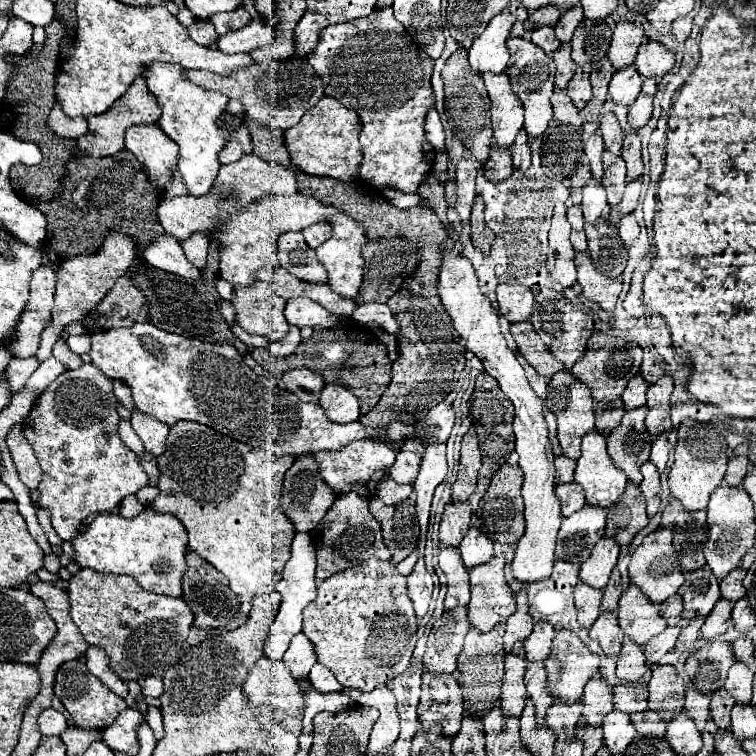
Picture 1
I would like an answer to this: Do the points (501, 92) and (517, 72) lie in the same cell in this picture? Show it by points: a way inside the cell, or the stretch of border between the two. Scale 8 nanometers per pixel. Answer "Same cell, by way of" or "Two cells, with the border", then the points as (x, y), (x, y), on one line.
Two cells, with the border (505, 73), (508, 75), (513, 93), (522, 103), (524, 111), (523, 130)

